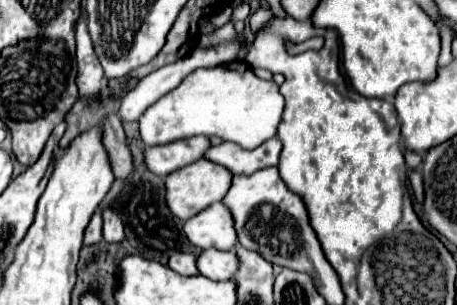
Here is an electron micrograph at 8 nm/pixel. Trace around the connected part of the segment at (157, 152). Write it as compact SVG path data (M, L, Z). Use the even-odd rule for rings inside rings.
M189 137L185 141L173 141L173 145L159 145L145 149L147 169L165 177L185 165L191 165L205 157L211 147L207 137Z

